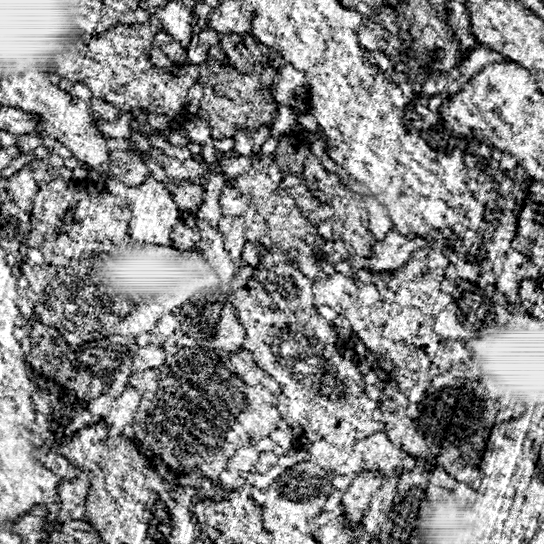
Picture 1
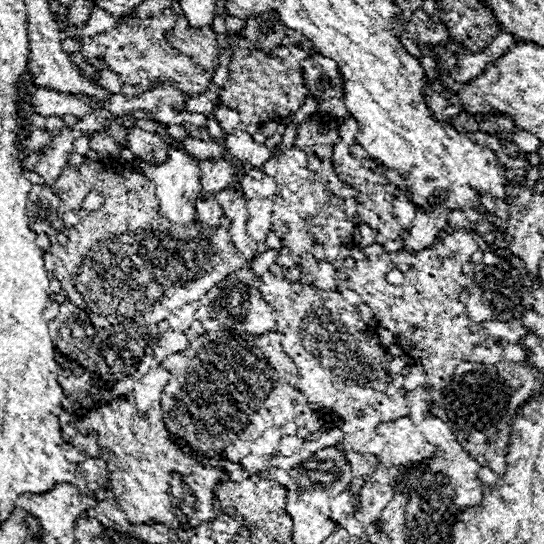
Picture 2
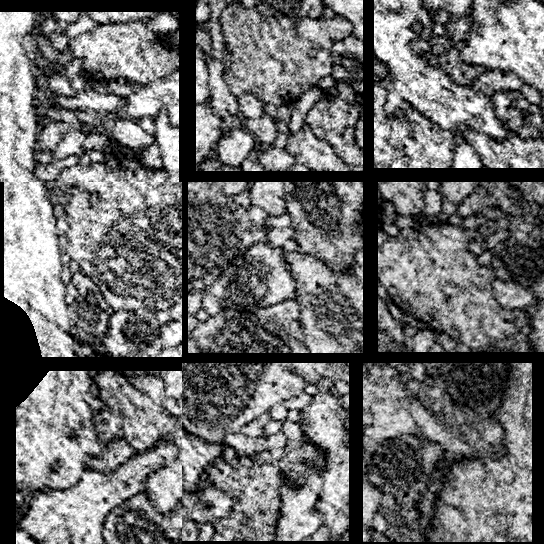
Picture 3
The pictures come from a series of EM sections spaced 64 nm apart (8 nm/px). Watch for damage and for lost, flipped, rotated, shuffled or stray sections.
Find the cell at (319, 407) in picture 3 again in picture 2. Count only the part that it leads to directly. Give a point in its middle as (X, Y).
(342, 506)

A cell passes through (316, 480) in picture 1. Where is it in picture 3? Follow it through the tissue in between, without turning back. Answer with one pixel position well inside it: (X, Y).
(302, 469)

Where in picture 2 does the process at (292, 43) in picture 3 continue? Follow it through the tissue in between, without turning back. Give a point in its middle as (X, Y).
(261, 86)

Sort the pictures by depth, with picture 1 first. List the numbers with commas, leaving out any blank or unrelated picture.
1, 2, 3

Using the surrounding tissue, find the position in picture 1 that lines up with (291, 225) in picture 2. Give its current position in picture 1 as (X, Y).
(265, 241)

